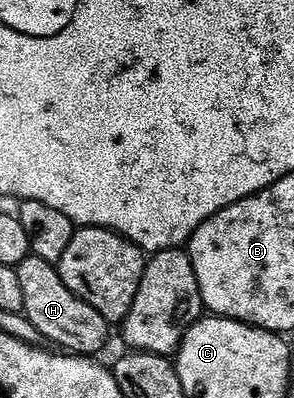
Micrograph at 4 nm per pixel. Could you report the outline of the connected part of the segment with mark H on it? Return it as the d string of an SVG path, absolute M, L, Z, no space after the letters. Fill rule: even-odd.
M30 255L22 264L16 265L19 282L23 285L23 306L25 317L35 325L50 345L75 356L96 357L109 344L110 321L95 310L83 298L79 298L63 282L60 271L51 262Z

